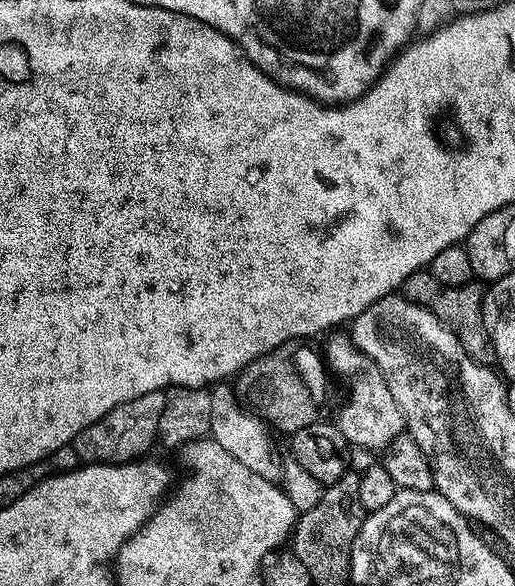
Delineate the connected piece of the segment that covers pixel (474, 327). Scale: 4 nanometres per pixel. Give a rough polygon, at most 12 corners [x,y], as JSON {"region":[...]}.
{"region":[[428,269],[399,289],[458,337],[475,363],[496,354],[484,324],[485,288],[443,287]]}

